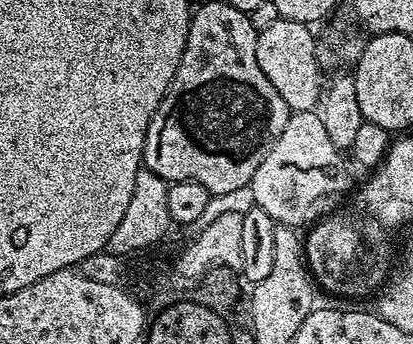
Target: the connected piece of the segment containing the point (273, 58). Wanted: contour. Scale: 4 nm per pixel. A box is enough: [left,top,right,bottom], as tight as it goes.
[255,17,323,113]

